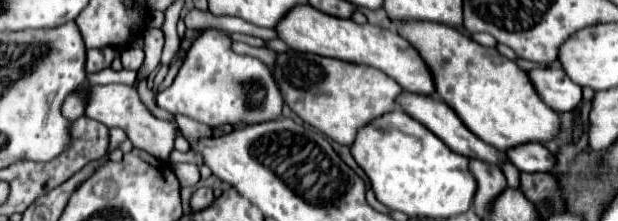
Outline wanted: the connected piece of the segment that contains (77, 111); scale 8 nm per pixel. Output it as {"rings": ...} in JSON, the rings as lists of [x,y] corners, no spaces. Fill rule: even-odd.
{"rings":[[[80,92],[70,94],[66,98],[66,102],[62,104],[62,114],[70,120],[76,120],[76,118],[84,116],[84,102],[86,102],[86,98],[80,98]]]}

